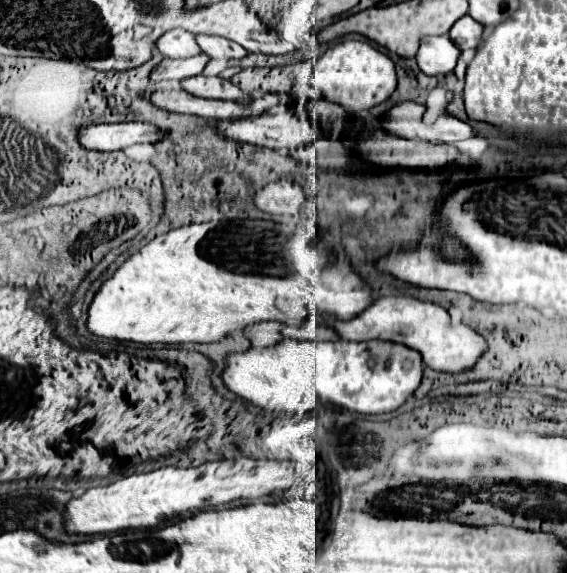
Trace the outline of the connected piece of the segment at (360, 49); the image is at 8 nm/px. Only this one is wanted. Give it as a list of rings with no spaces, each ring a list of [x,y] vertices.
[[[344,40],[334,46],[330,46],[314,64],[312,74],[312,86],[322,92],[322,96],[328,102],[340,104],[348,108],[350,112],[368,110],[384,100],[390,98],[390,94],[396,88],[396,72],[394,62],[378,52],[374,46],[362,40]]]

